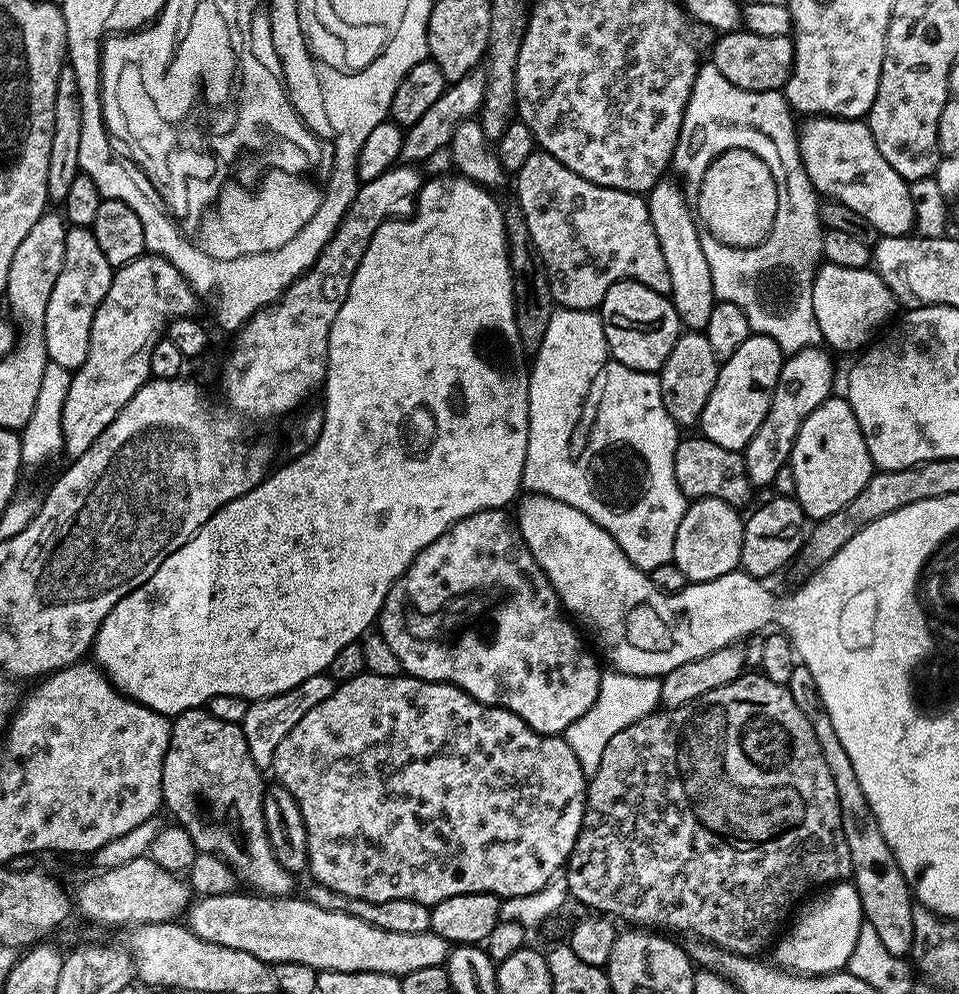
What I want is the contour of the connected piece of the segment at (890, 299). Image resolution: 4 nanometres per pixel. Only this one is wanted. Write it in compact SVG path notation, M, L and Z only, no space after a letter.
M821 263L812 283L812 297L814 318L823 343L829 349L837 348L840 352L851 354L859 353L877 335L876 323L887 325L898 312L890 286L886 286L886 282L882 282L882 278L871 267L843 268Z

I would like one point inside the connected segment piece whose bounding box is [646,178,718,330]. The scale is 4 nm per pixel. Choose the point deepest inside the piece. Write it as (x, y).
(692, 294)

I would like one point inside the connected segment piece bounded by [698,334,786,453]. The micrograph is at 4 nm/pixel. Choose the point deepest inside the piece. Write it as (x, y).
(743, 393)

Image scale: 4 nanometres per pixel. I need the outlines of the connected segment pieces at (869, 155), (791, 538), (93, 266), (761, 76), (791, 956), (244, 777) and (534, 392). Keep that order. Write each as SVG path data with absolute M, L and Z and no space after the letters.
M814 116L803 121L798 128L800 141L800 157L804 163L806 174L813 188L821 197L836 200L839 204L850 206L866 218L877 230L880 236L907 236L916 227L914 203L911 201L909 181L904 180L882 158L878 151L878 142L874 142L874 134L870 134L867 123L863 119L843 120L837 116Z
M773 495L771 499L744 520L740 568L757 578L769 578L782 571L792 559L799 557L804 547L806 517L800 503L790 496Z
M69 227L62 274L58 274L58 282L54 282L54 290L50 290L50 302L46 302L44 345L51 363L75 370L86 362L94 314L110 290L113 275L112 264L106 262L106 254L102 254L92 229Z
M747 30L726 32L715 37L716 45L712 48L710 62L726 78L742 90L755 92L778 92L792 73L794 46L791 36L770 38L766 34L754 34Z
M855 883L833 884L827 890L821 891L816 898L800 917L797 915L791 921L792 929L790 924L775 945L775 963L801 976L824 976L827 972L847 969L850 954L854 954L854 942L858 942L860 928L866 923L864 907Z
M203 707L191 708L171 721L172 733L168 739L166 758L162 766L162 801L165 809L172 811L171 819L194 838L197 852L220 856L232 868L241 885L249 884L253 893L261 896L288 898L296 888L297 877L287 872L276 857L268 837L266 815L266 783L261 768L256 765L248 749L241 725L222 722Z
M557 307L550 318L550 326L542 338L539 348L535 349L536 361L531 361L528 377L528 445L526 446L526 462L524 463L523 487L529 493L538 496L549 496L558 502L566 502L566 506L574 506L574 510L582 510L602 530L606 530L622 546L626 558L634 562L634 566L651 570L669 563L674 550L674 534L678 534L678 526L682 522L682 514L688 509L689 501L678 486L678 478L674 478L674 454L676 445L682 436L674 418L666 410L662 402L662 386L659 375L655 372L639 372L630 366L622 366L612 357L608 348L606 334L602 330L599 311L578 310L577 308Z

